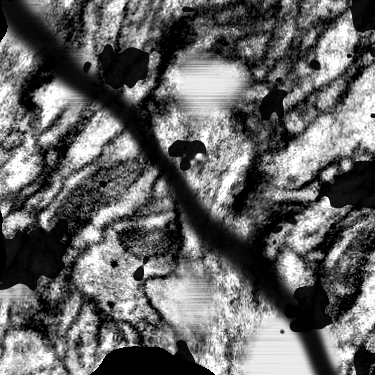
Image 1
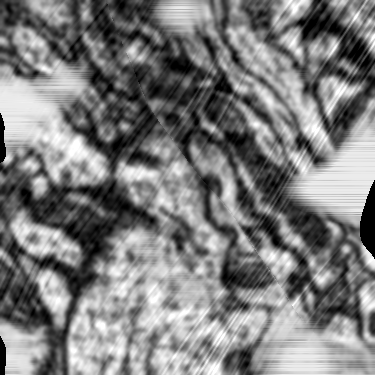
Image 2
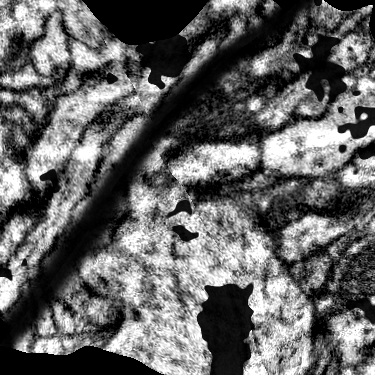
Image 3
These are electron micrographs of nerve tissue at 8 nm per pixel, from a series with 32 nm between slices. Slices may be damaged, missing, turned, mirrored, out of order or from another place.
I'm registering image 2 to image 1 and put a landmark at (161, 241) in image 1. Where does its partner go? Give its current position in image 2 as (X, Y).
(245, 275)

